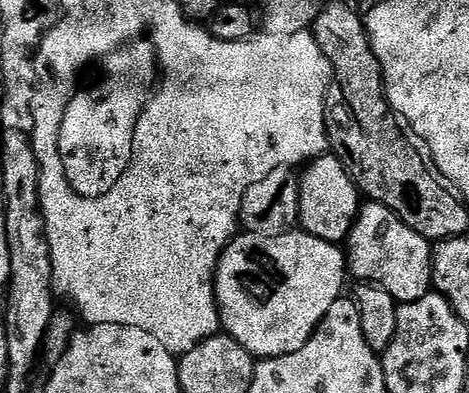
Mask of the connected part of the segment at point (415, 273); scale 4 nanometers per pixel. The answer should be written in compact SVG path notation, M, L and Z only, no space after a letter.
M367 201L358 211L358 219L350 230L350 236L344 243L344 253L348 263L348 270L354 274L362 284L382 286L400 304L403 302L415 302L425 294L431 293L432 279L434 277L434 264L432 261L432 246L426 241L420 232L408 228L404 220L400 220L398 214L393 214L384 204Z

